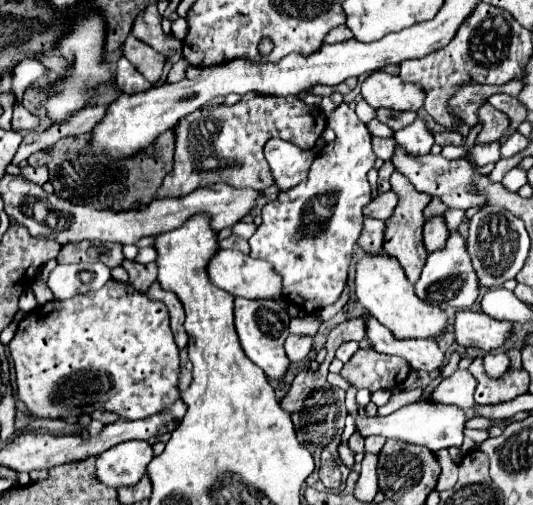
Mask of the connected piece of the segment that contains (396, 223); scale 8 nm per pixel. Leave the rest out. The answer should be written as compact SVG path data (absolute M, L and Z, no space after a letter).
M394 172L390 176L390 184L392 184L392 192L398 196L398 206L394 208L394 214L386 220L386 230L384 230L384 252L394 256L400 266L404 268L406 272L406 278L408 282L416 284L416 280L420 278L420 272L422 272L422 266L424 266L424 260L428 256L428 252L424 252L424 246L420 244L420 228L424 224L424 216L422 216L422 210L424 206L430 202L430 196L424 196L422 192L418 192L412 182L402 176L400 172Z

